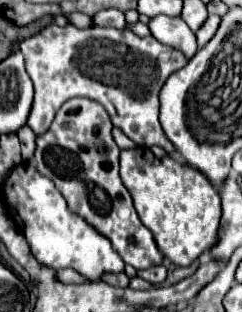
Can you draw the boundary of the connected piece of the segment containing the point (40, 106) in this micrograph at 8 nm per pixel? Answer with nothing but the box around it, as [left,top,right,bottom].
[20,23,188,153]

